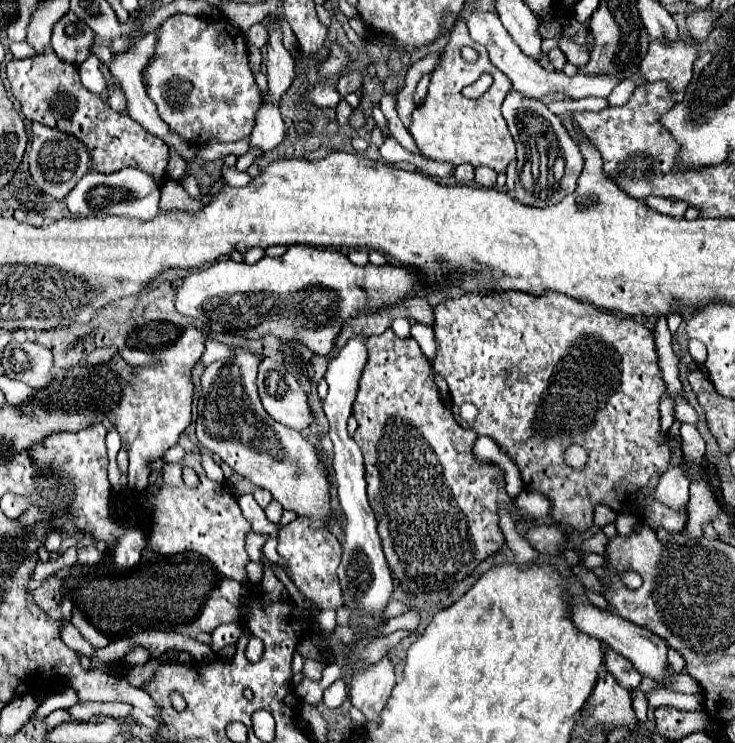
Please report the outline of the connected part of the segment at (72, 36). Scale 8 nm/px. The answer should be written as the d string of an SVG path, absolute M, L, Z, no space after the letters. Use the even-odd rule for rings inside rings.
M69 11L55 23L51 47L63 61L81 65L91 55L93 31Z

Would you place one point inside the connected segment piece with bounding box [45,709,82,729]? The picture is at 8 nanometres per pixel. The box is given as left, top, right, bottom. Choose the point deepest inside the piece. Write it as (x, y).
(58, 716)

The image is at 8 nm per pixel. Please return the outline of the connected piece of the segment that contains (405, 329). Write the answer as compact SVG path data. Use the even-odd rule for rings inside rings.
M395 319L395 321L391 323L391 329L393 329L395 335L401 337L401 339L411 337L411 323L409 323L409 319Z

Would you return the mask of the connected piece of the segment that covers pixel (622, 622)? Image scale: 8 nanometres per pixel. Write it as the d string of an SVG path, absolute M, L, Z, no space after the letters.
M587 603L573 605L571 607L571 619L583 633L605 641L613 651L627 657L643 677L649 677L649 679L661 683L665 689L675 691L675 693L699 693L699 683L693 681L687 671L681 671L681 673L671 673L669 671L667 643L665 643L665 639L657 637L653 631L649 631L645 627L639 627L639 625L633 625L631 621L619 617L613 611L601 611L593 605L587 605Z

